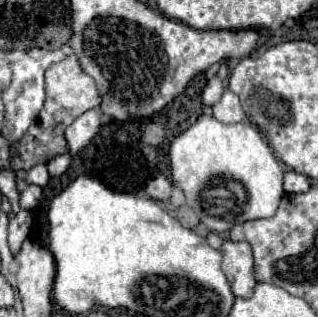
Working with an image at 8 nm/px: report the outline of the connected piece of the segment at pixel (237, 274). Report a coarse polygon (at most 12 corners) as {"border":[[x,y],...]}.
{"border":[[223,241],[223,273],[233,295],[251,297],[251,247]]}

